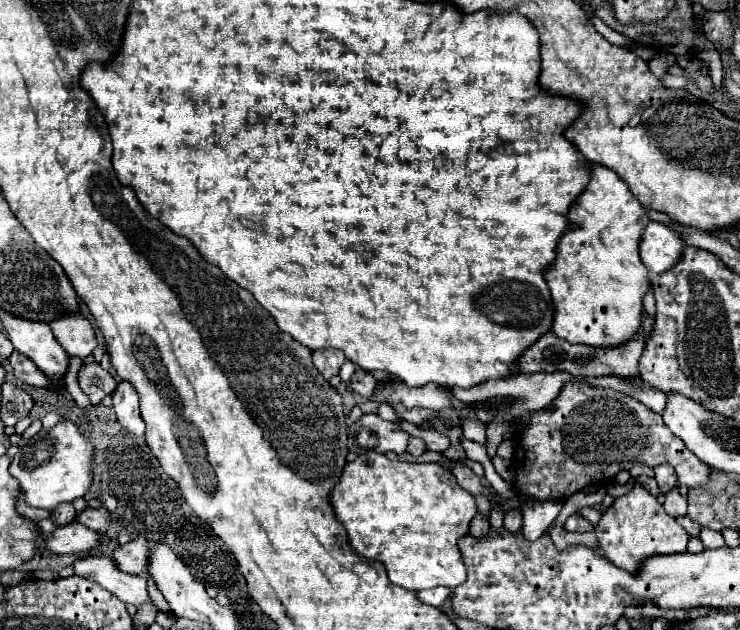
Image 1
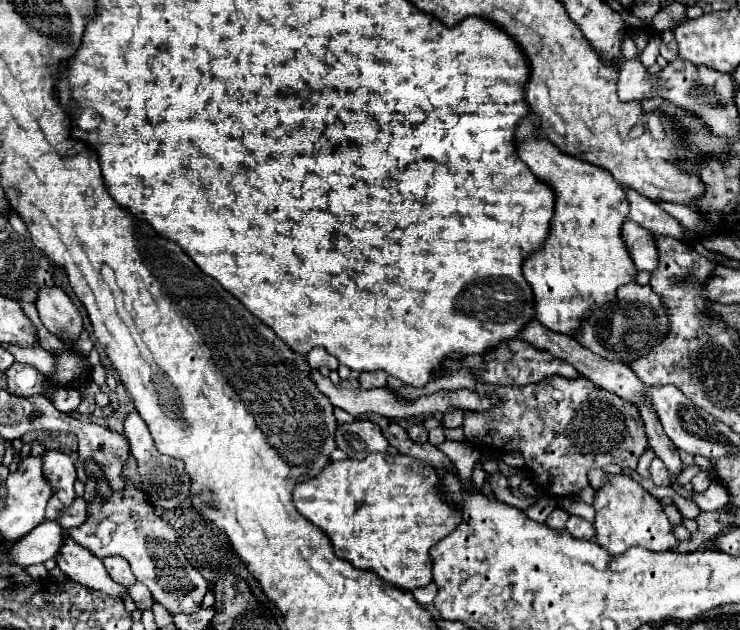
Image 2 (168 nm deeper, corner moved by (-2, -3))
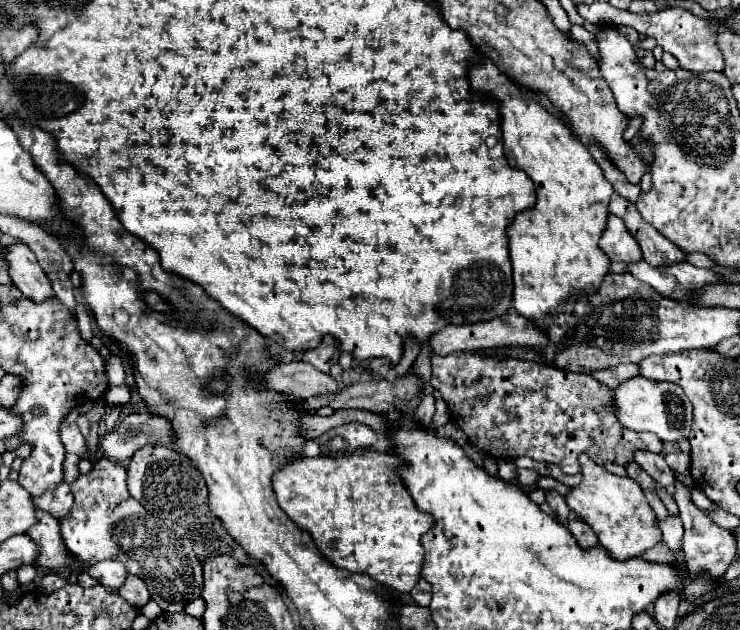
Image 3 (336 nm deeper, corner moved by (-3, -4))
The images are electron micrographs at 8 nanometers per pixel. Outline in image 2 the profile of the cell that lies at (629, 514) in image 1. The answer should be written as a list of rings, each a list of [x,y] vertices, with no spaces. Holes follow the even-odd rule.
[[[608,476],[608,482],[594,494],[594,510],[596,542],[606,548],[608,554],[624,554],[632,546],[642,546],[652,552],[666,552],[678,544],[660,502],[630,476]]]

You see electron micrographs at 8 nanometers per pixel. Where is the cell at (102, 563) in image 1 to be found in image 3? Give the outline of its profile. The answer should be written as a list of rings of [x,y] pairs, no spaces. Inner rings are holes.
[[[37,509],[37,523],[33,525],[33,529],[29,529],[27,535],[37,545],[41,545],[37,565],[45,569],[69,569],[71,573],[81,571],[81,565],[77,565],[73,557],[65,553],[65,543],[61,541],[61,525],[53,515]]]

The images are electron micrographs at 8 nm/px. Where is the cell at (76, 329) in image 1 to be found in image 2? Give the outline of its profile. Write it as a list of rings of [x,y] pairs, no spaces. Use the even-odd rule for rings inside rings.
[[[42,286],[36,294],[36,310],[42,324],[56,336],[76,340],[82,332],[82,318],[60,286]]]

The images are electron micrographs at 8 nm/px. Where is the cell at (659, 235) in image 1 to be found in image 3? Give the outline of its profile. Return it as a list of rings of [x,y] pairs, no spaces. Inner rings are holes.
[[[609,215],[607,229],[601,235],[601,249],[609,255],[611,261],[629,263],[643,259],[637,239],[625,229],[625,223],[615,215]]]

